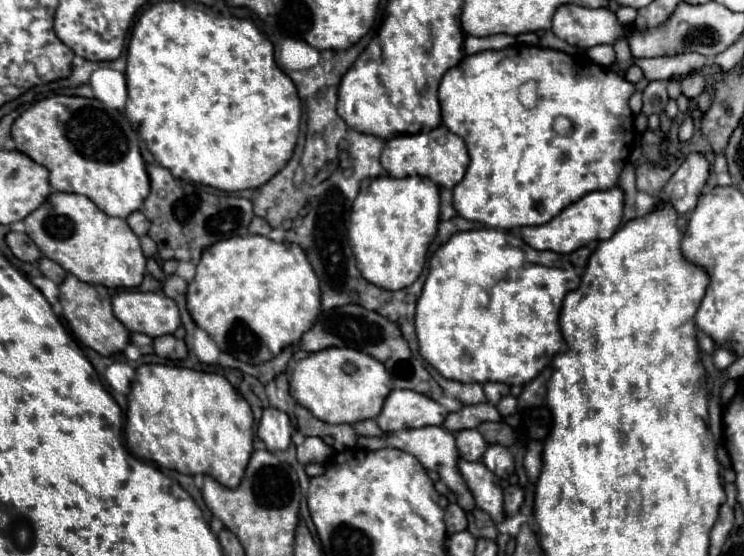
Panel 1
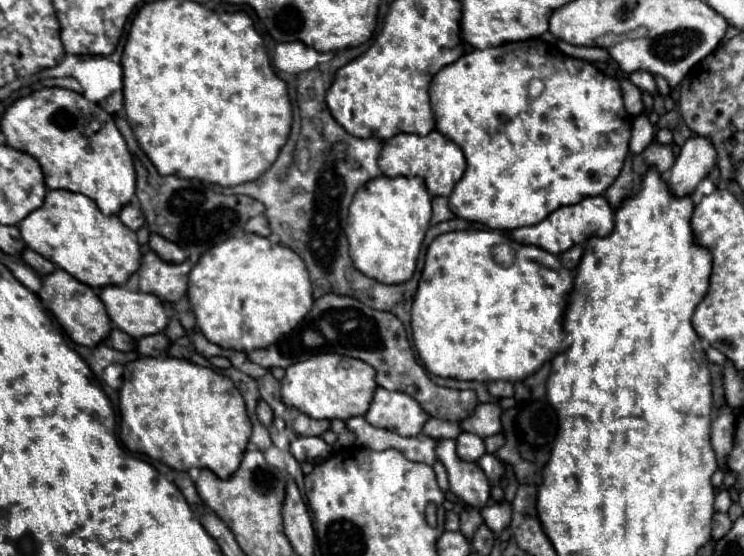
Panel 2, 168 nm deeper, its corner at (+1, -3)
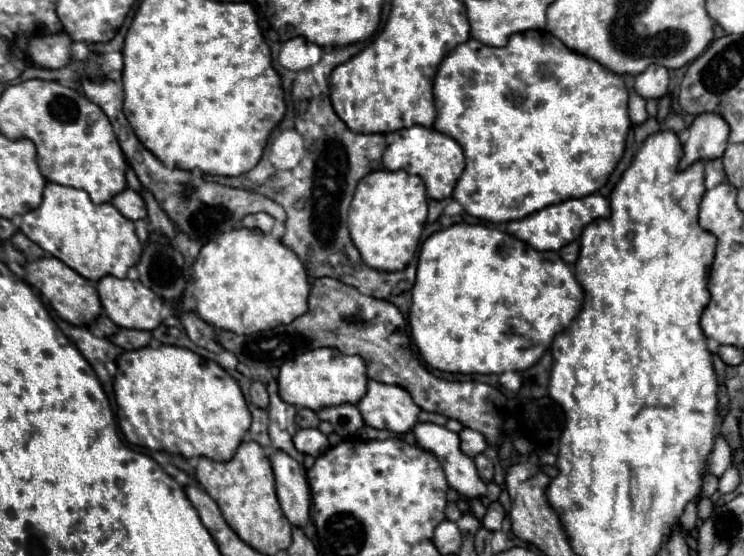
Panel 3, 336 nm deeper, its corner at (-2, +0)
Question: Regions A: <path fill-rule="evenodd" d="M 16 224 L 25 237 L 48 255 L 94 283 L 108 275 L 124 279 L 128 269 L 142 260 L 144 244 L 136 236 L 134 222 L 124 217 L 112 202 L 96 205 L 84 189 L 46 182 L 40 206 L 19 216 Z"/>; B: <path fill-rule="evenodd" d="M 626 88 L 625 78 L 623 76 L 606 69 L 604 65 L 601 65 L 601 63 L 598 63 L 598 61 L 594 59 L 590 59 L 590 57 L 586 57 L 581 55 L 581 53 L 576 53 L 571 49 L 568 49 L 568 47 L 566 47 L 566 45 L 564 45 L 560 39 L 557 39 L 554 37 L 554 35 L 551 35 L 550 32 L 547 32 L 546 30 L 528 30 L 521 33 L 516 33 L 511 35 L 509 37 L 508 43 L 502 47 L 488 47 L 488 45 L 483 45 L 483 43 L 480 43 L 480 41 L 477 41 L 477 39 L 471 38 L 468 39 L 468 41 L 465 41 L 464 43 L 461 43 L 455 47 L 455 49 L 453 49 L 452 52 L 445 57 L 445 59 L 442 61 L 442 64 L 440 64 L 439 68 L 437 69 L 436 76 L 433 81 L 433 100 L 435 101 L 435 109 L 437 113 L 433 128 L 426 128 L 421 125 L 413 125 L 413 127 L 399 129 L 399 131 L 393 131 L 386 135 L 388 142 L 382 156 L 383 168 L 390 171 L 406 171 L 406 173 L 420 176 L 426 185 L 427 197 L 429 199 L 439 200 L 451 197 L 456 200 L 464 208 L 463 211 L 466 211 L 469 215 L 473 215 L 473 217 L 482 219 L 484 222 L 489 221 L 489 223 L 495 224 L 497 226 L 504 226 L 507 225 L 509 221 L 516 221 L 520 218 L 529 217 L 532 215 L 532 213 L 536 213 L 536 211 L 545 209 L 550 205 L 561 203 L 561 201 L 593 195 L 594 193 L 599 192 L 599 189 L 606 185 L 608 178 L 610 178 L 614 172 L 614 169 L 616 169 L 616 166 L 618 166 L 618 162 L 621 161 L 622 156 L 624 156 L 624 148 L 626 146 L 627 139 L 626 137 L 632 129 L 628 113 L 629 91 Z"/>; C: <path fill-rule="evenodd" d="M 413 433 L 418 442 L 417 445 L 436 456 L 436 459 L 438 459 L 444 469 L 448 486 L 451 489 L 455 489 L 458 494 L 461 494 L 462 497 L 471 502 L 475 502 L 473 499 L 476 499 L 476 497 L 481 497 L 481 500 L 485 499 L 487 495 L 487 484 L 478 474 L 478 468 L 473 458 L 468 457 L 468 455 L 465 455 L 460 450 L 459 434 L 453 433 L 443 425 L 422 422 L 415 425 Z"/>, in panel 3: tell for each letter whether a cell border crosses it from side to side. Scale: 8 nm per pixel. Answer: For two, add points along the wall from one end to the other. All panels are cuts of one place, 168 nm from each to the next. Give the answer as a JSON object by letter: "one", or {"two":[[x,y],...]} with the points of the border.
{"A":"one","B":{"two":[[433,128],[450,136],[463,152],[464,168],[455,182],[451,196]]},"C":"one"}

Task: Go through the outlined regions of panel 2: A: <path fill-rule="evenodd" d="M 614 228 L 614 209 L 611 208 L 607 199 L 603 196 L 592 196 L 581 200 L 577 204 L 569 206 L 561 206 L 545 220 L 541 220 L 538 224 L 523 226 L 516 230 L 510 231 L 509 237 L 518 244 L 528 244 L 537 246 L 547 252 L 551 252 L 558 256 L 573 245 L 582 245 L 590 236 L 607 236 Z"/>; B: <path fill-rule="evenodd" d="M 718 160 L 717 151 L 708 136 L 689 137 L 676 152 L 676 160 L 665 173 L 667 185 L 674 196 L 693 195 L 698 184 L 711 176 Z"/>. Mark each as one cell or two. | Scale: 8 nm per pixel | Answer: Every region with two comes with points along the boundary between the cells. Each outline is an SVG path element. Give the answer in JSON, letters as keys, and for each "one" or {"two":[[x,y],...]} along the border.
{"A":"one","B":"one"}

